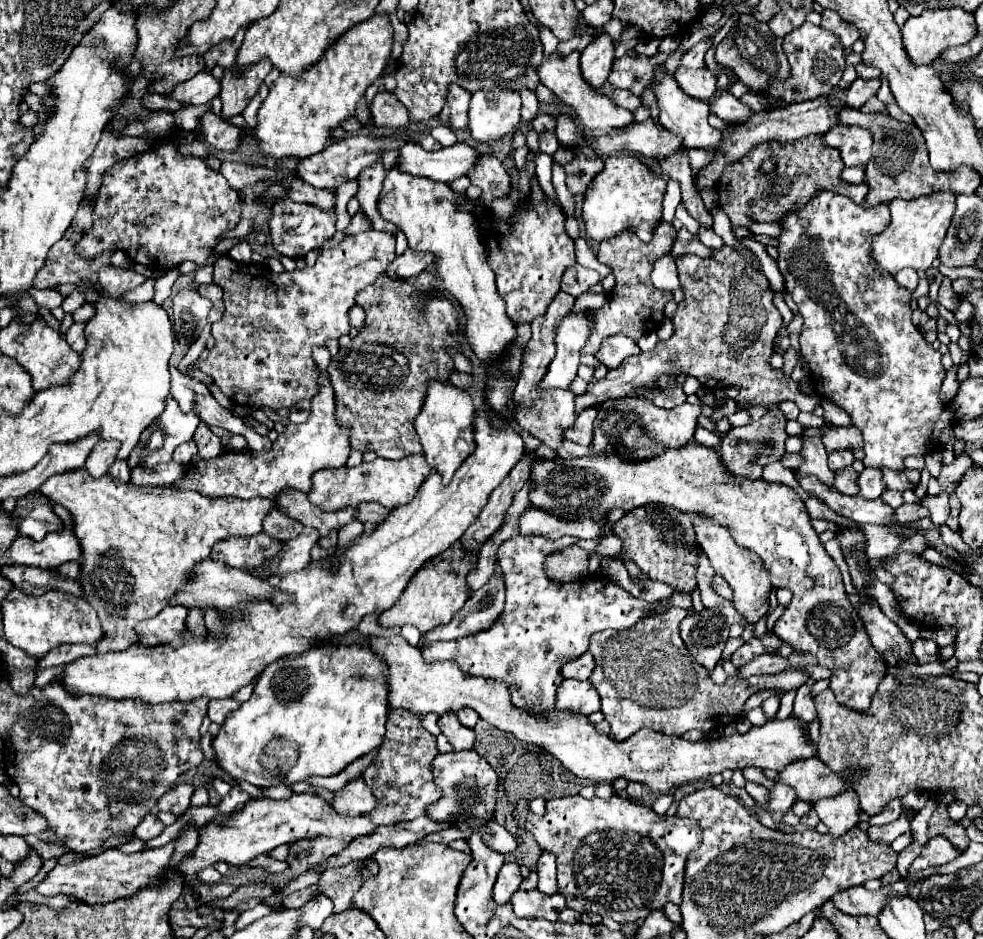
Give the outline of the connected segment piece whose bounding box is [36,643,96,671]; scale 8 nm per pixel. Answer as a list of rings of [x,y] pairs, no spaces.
[[[80,643],[80,645],[70,645],[70,647],[56,647],[54,651],[50,651],[50,655],[42,657],[38,661],[38,669],[44,669],[44,667],[54,667],[54,665],[66,665],[82,655],[94,655],[96,653],[96,647],[86,647],[86,643]]]

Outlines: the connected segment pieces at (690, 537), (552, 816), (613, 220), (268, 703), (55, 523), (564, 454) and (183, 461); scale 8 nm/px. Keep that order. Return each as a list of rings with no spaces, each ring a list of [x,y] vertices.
[[[642,505],[628,511],[622,519],[614,523],[614,535],[622,539],[622,551],[616,555],[618,561],[632,559],[644,575],[652,581],[662,581],[670,585],[674,591],[692,593],[698,587],[696,569],[698,569],[698,541],[694,533],[694,525],[688,513],[682,513],[674,507],[662,505]]]
[[[580,795],[550,799],[546,815],[530,813],[526,829],[534,835],[542,851],[556,855],[558,863],[558,893],[566,897],[566,905],[578,913],[598,913],[614,921],[640,921],[652,909],[662,909],[666,903],[680,903],[688,855],[702,843],[702,827],[698,823],[682,821],[682,817],[666,817],[654,809],[634,803],[628,797],[612,795],[610,799],[584,799]]]
[[[632,155],[608,157],[604,169],[594,177],[584,193],[584,229],[588,239],[604,241],[622,231],[636,231],[642,241],[652,239],[652,231],[662,219],[662,199],[666,191],[666,181],[640,163]]]
[[[350,645],[350,647],[310,647],[306,649],[304,653],[298,653],[298,655],[288,655],[288,657],[282,657],[278,659],[276,663],[270,663],[260,675],[258,675],[258,681],[254,685],[254,693],[252,697],[242,703],[240,709],[232,711],[228,715],[228,719],[224,721],[220,733],[212,739],[212,747],[214,747],[214,753],[216,753],[216,763],[222,771],[226,771],[232,779],[240,779],[240,781],[248,781],[252,785],[258,785],[258,787],[272,787],[272,785],[278,785],[278,783],[284,783],[284,785],[294,785],[298,781],[306,781],[308,777],[314,777],[314,775],[320,775],[320,777],[330,777],[330,775],[338,775],[342,769],[346,769],[352,761],[356,761],[358,757],[366,755],[368,751],[372,751],[374,747],[380,747],[382,745],[382,739],[384,739],[384,733],[386,733],[386,721],[388,721],[388,681],[386,681],[386,665],[368,649],[368,647],[358,647],[358,645]]]
[[[34,491],[22,499],[18,499],[14,515],[20,519],[20,535],[34,535],[44,537],[50,531],[62,531],[64,523],[52,511],[52,501]]]
[[[562,439],[562,445],[556,449],[556,455],[562,459],[570,459],[570,457],[580,457],[580,455],[590,455],[591,447],[586,445],[576,445],[568,439]]]
[[[188,441],[188,443],[180,445],[180,447],[176,447],[176,451],[174,451],[174,461],[180,463],[180,465],[188,465],[188,463],[192,461],[192,457],[196,457],[196,455],[198,455],[196,443],[194,443],[194,441]]]

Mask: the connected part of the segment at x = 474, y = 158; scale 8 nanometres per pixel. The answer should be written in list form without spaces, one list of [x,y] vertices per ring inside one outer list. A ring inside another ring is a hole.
[[[406,143],[398,155],[402,171],[410,175],[422,175],[434,181],[452,183],[458,177],[468,175],[476,167],[480,153],[466,143],[456,143],[452,147],[442,147],[440,151],[426,151],[422,145]]]

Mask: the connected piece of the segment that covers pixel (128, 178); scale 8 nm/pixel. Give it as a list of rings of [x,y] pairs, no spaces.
[[[156,143],[148,151],[138,153],[130,159],[120,161],[104,173],[100,187],[100,197],[94,207],[94,227],[78,241],[78,251],[82,257],[94,257],[102,251],[126,251],[134,263],[142,263],[150,269],[168,271],[182,265],[184,261],[194,261],[198,267],[206,265],[214,243],[226,231],[232,231],[242,213],[242,199],[228,185],[220,171],[210,169],[200,157],[180,155],[174,145]]]

